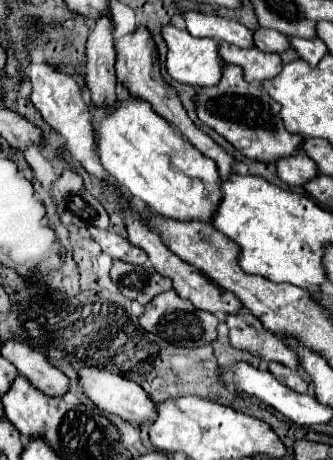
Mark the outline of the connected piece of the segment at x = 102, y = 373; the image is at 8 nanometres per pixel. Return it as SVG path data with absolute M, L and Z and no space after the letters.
M80 368L78 370L78 376L80 376L80 384L84 386L84 394L104 412L110 412L110 414L116 414L120 418L124 418L126 422L130 424L136 424L136 426L150 426L148 420L154 420L154 410L156 410L156 404L154 400L144 392L144 388L128 378L122 378L118 374L112 374L112 372L106 372L106 370L98 370L98 368Z

